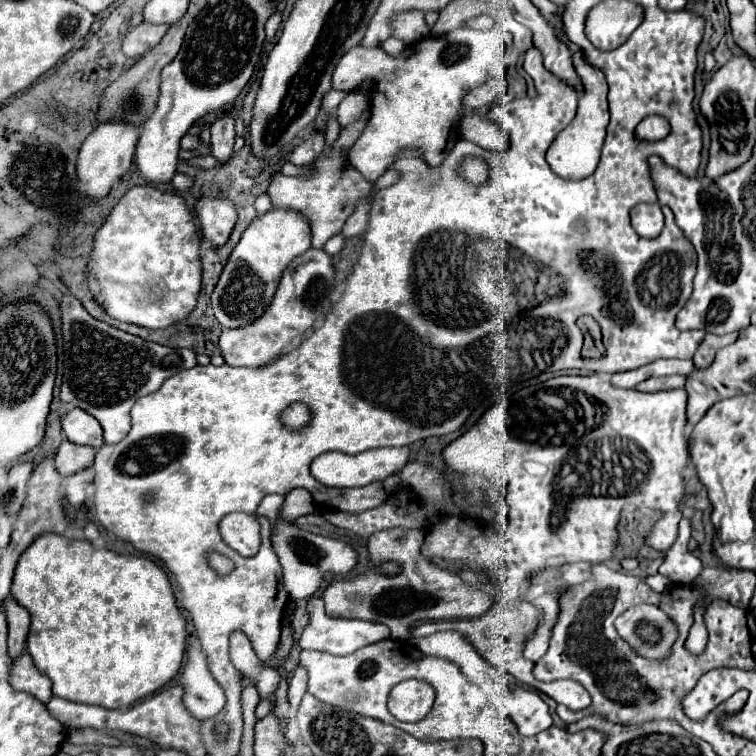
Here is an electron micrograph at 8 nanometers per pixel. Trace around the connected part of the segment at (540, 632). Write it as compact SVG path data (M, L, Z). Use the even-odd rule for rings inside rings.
M543 622L537 626L537 632L527 640L525 646L525 658L531 662L537 662L539 658L545 656L547 648L549 648L549 636L551 636L551 628L543 628Z

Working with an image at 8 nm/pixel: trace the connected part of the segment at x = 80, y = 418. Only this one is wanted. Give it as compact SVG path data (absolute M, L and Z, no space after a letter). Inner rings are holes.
M81 408L71 410L65 418L63 418L63 432L69 438L69 442L73 444L87 444L93 448L101 448L103 446L103 430L101 424L87 414Z

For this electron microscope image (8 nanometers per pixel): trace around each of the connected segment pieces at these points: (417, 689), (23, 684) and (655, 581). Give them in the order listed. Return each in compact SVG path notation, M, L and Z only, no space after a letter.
M409 679L399 682L389 694L389 712L401 722L421 720L433 706L435 690L427 682Z
M23 652L21 658L17 658L13 662L9 682L13 684L15 690L29 692L29 694L37 696L43 704L47 704L51 700L51 696L53 696L51 694L51 680L35 668L29 652Z
M663 574L645 576L643 580L645 580L645 584L647 584L647 586L651 586L651 588L653 588L653 590L657 590L657 592L663 592L663 590L665 590L665 588L669 588L669 584L671 584Z

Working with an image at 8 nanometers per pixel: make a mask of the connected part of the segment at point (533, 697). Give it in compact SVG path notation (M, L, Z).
M515 686L509 698L509 716L523 736L533 736L553 725L549 708L543 698L521 686Z

